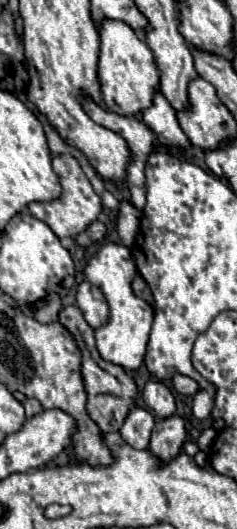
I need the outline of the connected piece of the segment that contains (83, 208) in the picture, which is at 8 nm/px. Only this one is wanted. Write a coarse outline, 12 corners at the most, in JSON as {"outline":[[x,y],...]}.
{"outline":[[70,154],[52,166],[62,196],[28,206],[58,238],[74,238],[102,212],[102,202]]}

